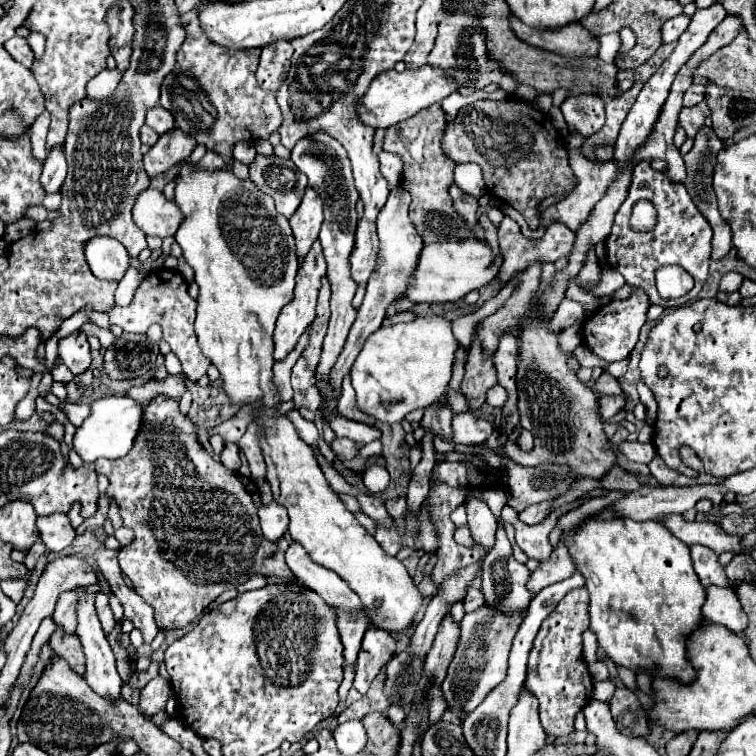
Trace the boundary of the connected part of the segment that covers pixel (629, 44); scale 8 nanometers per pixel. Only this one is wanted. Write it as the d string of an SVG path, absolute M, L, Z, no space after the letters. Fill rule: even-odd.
M621 30L619 32L619 36L621 36L621 48L619 48L619 54L625 54L625 52L629 52L635 44L637 44L637 36L633 34L633 30Z

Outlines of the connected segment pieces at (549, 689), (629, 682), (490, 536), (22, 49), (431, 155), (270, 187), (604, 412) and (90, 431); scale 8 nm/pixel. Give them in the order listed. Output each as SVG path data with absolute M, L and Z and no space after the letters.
M575 588L557 604L553 614L545 618L541 628L545 628L547 636L543 638L539 662L535 670L527 672L525 680L525 688L539 700L539 716L543 730L555 738L569 736L575 730L575 716L585 708L585 702L589 702L593 694L593 678L589 674L587 662L583 660L581 644L581 634L589 626L587 604L587 590Z
M616 665L618 675L622 683L629 688L629 690L635 692L636 689L638 688L637 683L636 683L636 676L635 673L632 672L630 669Z
M469 498L465 502L469 530L471 536L485 548L493 548L495 532L497 532L497 516L489 510L489 506L479 498Z
M13 36L11 40L5 42L5 50L11 54L13 60L21 62L25 68L31 68L31 64L33 64L33 52L31 52L31 48L29 48L29 44L27 44L25 38Z
M439 104L429 106L415 114L413 118L387 128L383 150L395 150L403 162L405 188L411 192L413 202L409 208L411 222L415 224L419 236L425 244L431 242L457 242L465 238L479 238L473 226L465 226L465 220L453 210L453 200L449 198L449 184L453 182L455 162L449 160L441 150L441 134L445 128L445 112Z
M257 154L249 164L251 182L275 200L275 208L285 218L291 218L303 198L307 178L293 166L291 160Z
M601 396L599 408L601 408L601 418L609 420L625 408L625 396Z
M109 396L109 398L93 400L91 402L91 414L75 430L73 450L81 456L83 462L95 462L99 458L109 458L109 460L123 458L131 450L133 440L135 440L135 436L139 432L141 412L143 412L141 404L131 400L131 398Z

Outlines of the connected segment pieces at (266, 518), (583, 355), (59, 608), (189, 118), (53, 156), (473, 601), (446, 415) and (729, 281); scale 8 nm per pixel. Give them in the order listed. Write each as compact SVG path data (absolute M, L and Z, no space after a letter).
M269 502L259 508L259 520L261 520L261 530L265 538L271 542L277 542L285 532L289 524L287 510L279 502Z
M581 343L573 352L582 367L593 369L595 366L605 368L608 363L595 355L584 343Z
M73 588L61 594L53 612L55 624L61 626L65 632L75 632L77 628L77 594L81 594L81 588Z
M197 6L189 12L185 12L181 16L181 22L187 30L187 38L177 52L175 70L161 84L159 104L173 114L177 128L191 134L199 144L205 144L209 150L221 154L229 162L227 168L231 168L233 144L239 140L249 142L249 140L271 136L271 132L275 132L281 126L281 118L283 118L281 108L277 106L275 92L267 92L257 86L255 72L257 72L261 50L225 50L225 46L217 46L215 42L209 42L205 38L205 32L199 26Z
M63 144L55 146L49 150L45 162L43 162L43 174L41 174L41 184L47 192L59 192L63 180L67 174L67 162L65 162L65 152Z
M469 586L467 588L467 596L465 596L465 612L473 612L473 610L479 610L483 606L483 594L481 590Z
M433 402L433 406L425 408L425 416L423 416L421 424L425 428L433 430L437 436L449 438L449 436L453 436L451 418L453 418L453 410L447 402Z
M727 272L719 282L719 290L721 292L735 292L735 290L739 290L741 282L743 282L743 276L739 272Z

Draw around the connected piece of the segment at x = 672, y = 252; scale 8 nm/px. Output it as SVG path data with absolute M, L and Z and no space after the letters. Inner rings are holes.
M645 160L634 167L627 198L615 214L613 230L605 242L607 262L613 270L623 274L627 284L645 290L651 304L659 304L663 308L677 308L695 300L695 296L707 282L711 264L711 238L713 230L705 216L697 210L697 206L693 206L693 200L689 198L685 186L671 184L667 176L663 176L663 172L654 170L649 166L649 160ZM639 200L649 200L657 210L657 224L649 232L635 232L629 226L629 214ZM667 264L679 264L695 278L695 288L679 300L665 300L655 290L655 270Z

